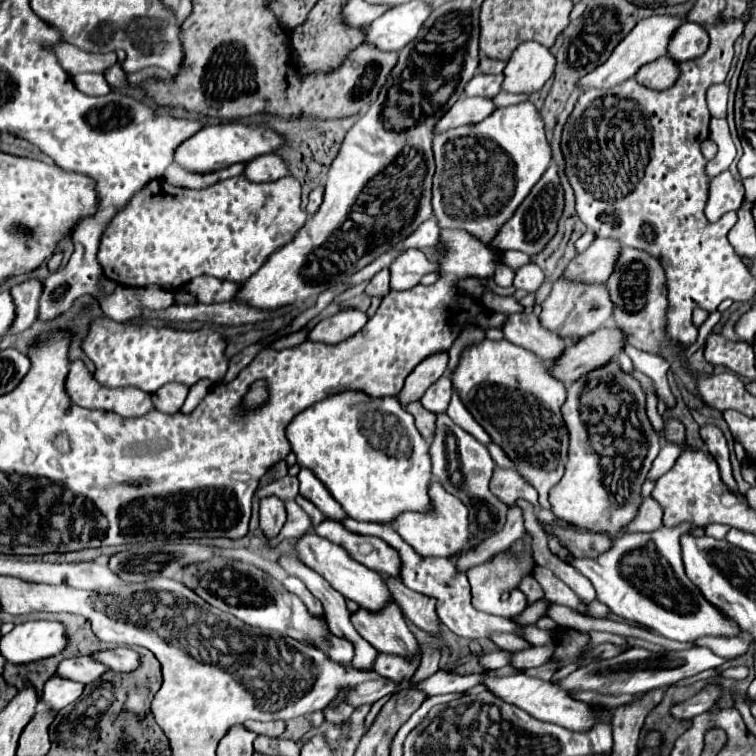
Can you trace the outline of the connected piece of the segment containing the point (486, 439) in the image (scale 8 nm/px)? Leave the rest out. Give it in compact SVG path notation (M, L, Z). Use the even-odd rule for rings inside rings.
M454 390L446 413L462 430L470 432L480 444L488 446L488 444L492 442L492 440L490 440L490 434L488 434L488 432L470 416L470 412L464 408L464 404L460 402L460 397L456 390Z

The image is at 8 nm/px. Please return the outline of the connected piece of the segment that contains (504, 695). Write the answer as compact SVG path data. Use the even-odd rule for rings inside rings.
M526 674L508 676L508 678L488 678L484 684L488 686L488 690L494 696L502 698L508 704L514 704L514 706L526 710L530 716L534 716L538 720L544 720L544 722L558 724L562 728L576 730L576 732L588 732L588 728L594 728L594 724L612 722L612 716L614 716L614 710L608 708L608 706L596 706L596 704L576 700L568 692L556 688L556 684L538 680L538 678L530 678Z

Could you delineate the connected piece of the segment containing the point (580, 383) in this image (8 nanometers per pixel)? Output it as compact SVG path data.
M618 360L606 364L606 368L596 368L594 372L582 376L568 386L566 404L562 404L562 420L568 430L568 462L562 480L552 488L552 512L576 526L584 526L590 530L608 530L610 536L622 534L622 526L626 526L642 498L640 488L646 480L646 472L650 470L652 460L660 452L660 438L652 430L646 416L646 394L640 382L618 368Z

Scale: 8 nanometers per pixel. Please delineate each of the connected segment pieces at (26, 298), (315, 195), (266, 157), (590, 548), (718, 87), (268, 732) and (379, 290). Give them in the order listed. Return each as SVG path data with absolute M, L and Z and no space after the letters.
M28 278L16 284L10 292L16 304L16 320L10 332L18 334L38 320L38 298L42 296L42 280Z
M322 184L310 192L310 196L308 196L308 206L306 206L306 210L308 210L310 216L312 216L312 214L318 210L318 206L322 204L322 192L324 192L324 186L322 186Z
M262 154L244 166L244 176L250 182L268 182L268 180L278 180L282 176L288 176L286 164L274 156L274 154Z
M544 526L548 534L556 534L562 544L572 552L576 558L590 558L600 556L606 552L608 546L612 546L612 540L608 536L596 534L596 532L582 532L582 530L564 530L558 526Z
M714 84L708 88L708 109L714 118L726 118L726 98L728 98L728 86L726 84Z
M246 722L244 726L262 736L280 736L284 732L284 722Z
M382 268L378 274L374 274L374 278L368 282L366 286L366 292L370 296L386 296L390 292L388 288L388 282L390 282L390 270L388 268Z

